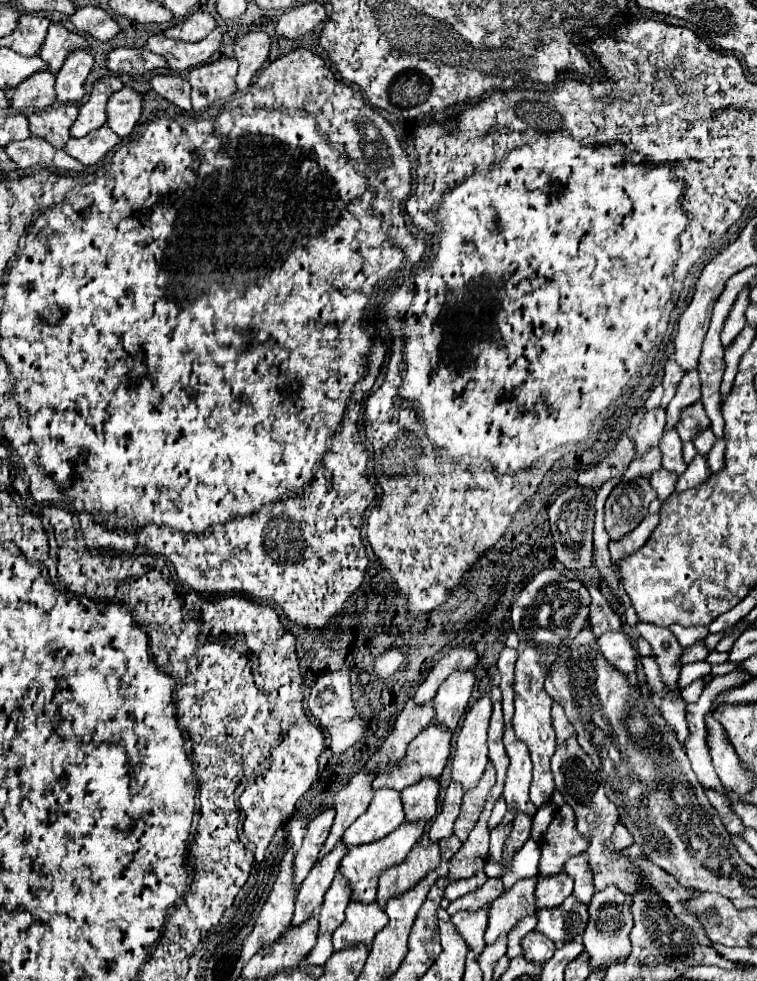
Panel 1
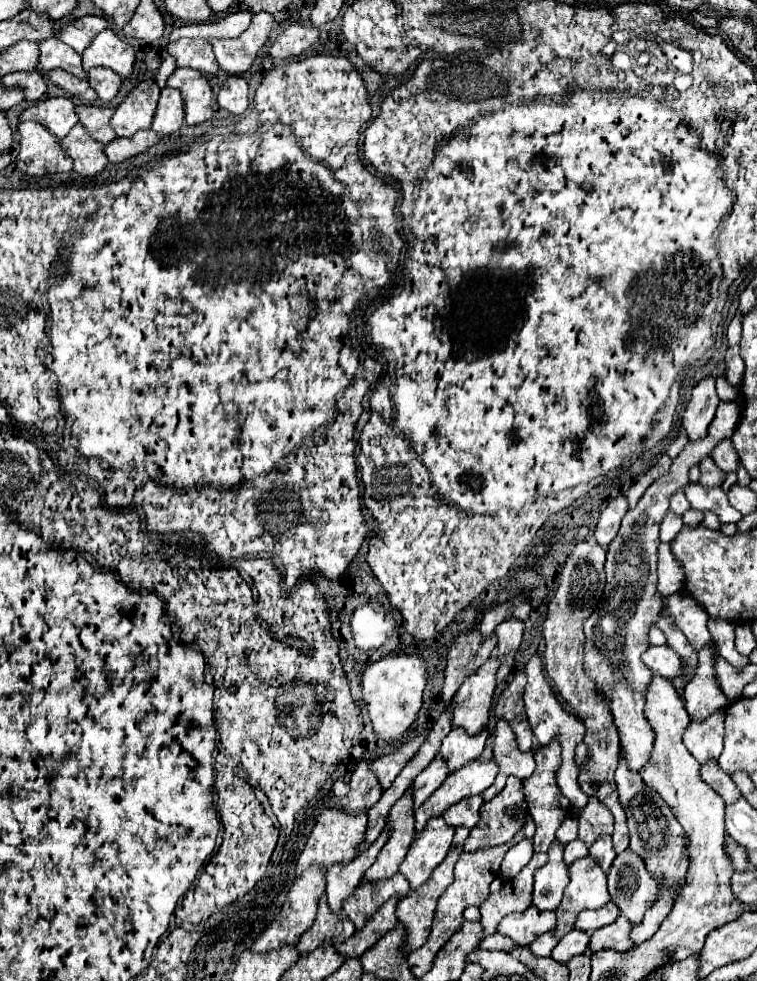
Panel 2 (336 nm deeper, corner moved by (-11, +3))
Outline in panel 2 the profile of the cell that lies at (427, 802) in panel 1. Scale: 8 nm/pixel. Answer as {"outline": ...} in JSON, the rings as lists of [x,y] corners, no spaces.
{"outline":[[[453,727],[451,733],[443,739],[439,755],[443,755],[443,759],[447,761],[449,771],[455,771],[483,753],[487,737],[487,729],[481,729],[481,733],[477,735],[469,735],[463,731],[463,727]]]}

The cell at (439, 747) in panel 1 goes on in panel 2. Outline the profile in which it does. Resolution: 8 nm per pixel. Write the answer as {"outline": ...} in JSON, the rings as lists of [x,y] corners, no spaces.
{"outline":[[[489,657],[477,673],[467,677],[453,697],[453,725],[463,727],[467,733],[475,735],[487,725],[493,691],[495,691],[495,673],[499,669],[499,659]]]}

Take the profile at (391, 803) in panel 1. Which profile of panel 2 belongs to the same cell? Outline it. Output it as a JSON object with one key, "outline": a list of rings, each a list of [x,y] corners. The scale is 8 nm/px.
{"outline":[[[439,755],[437,759],[433,759],[429,763],[427,769],[423,769],[417,779],[413,781],[413,797],[415,797],[415,807],[419,807],[425,799],[431,797],[431,793],[435,789],[441,787],[441,783],[447,779],[449,775],[449,769],[447,769],[447,763],[443,761],[443,757]]]}

